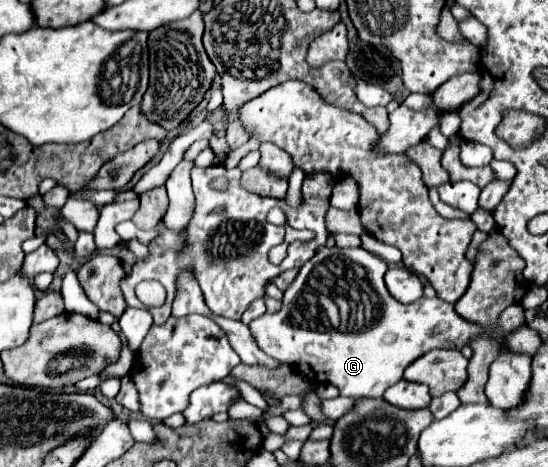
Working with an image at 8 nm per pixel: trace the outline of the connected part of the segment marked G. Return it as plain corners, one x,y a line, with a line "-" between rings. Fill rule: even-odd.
323,246
303,264
291,288
285,290
283,308
277,314
263,314
249,324
257,346
291,366
313,382
329,382
339,388
341,396
379,398
383,392
403,378
403,370
411,360
433,348
461,348
471,338
483,334
483,328
463,320
451,304
439,298
419,298
413,304
399,304
385,288
383,274
387,262
363,248
-
325,290
325,292
323,292
-
333,292
345,296
351,306
351,332
313,330
303,318
307,296
-
303,296
303,298
301,298

